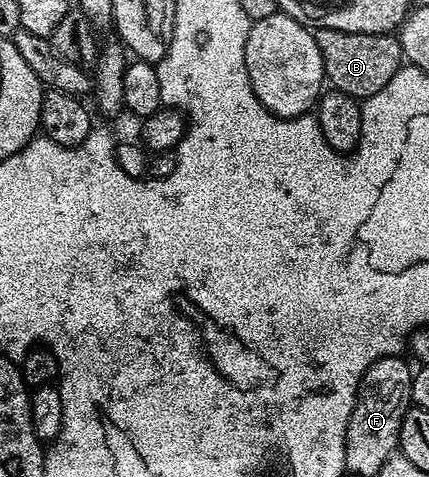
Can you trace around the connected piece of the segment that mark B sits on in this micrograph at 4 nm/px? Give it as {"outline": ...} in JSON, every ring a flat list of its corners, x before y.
{"outline":[[318,28,314,30,314,39,320,48,325,81,333,89,357,100,365,100,380,92,380,88,384,88,404,65,402,43,393,33,353,34]]}

